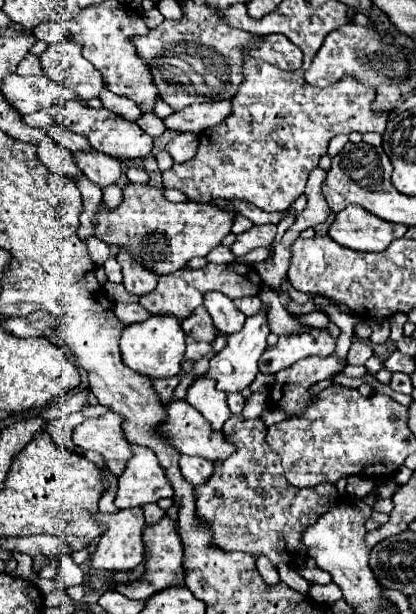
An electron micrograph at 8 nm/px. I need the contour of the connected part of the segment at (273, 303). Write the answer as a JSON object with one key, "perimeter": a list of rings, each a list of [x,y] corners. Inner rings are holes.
{"perimeter":[[[264,286],[258,293],[262,302],[268,307],[268,327],[270,331],[274,331],[276,335],[284,335],[284,333],[300,333],[302,331],[302,323],[298,323],[296,319],[292,319],[292,315],[282,307],[280,299],[276,293],[272,293],[267,286]]]}

